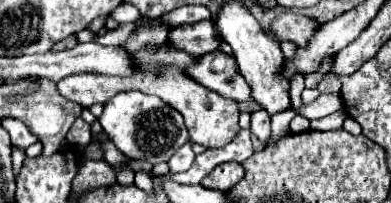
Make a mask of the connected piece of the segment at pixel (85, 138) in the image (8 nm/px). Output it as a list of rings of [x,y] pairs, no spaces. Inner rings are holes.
[[[78,117],[65,138],[70,145],[85,147],[92,141],[91,126],[82,118]]]

